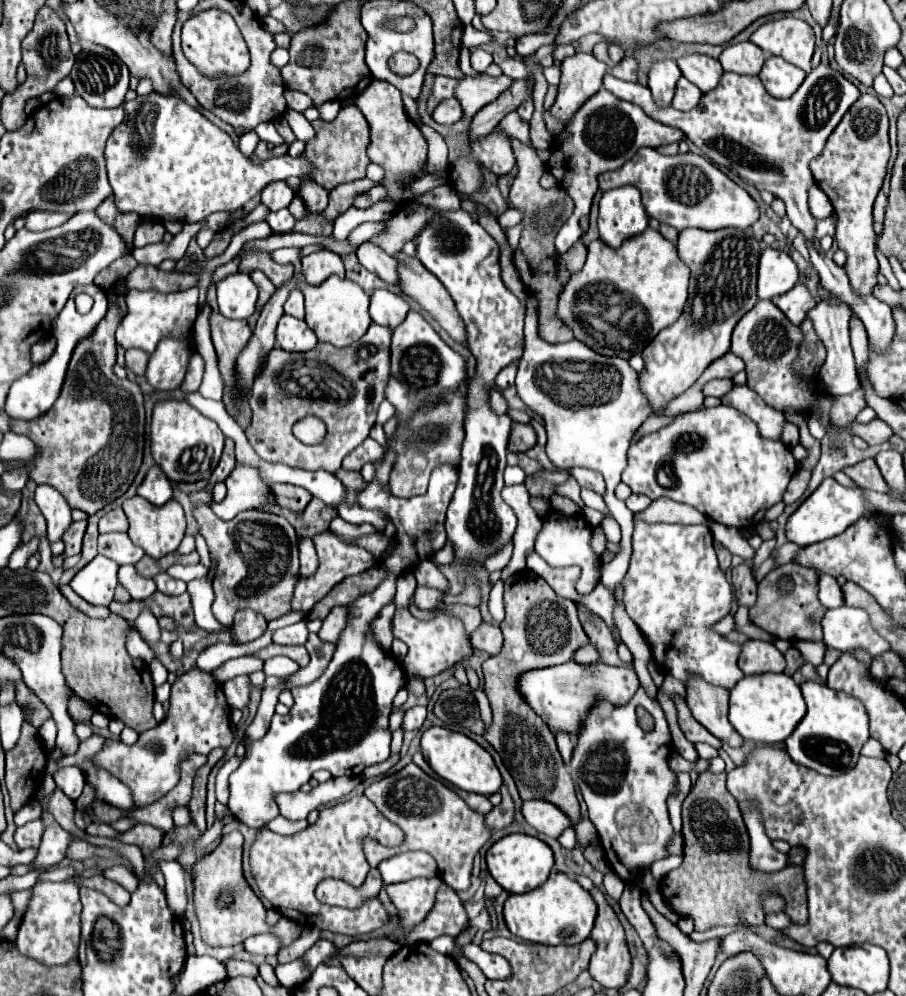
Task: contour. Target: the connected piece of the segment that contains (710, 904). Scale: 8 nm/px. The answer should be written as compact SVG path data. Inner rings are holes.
M704 770L682 806L682 838L684 860L680 868L668 872L660 880L660 894L678 916L694 920L694 930L714 926L736 926L740 920L760 926L762 908L760 892L780 892L786 898L786 914L794 924L808 920L806 880L802 866L786 866L780 872L758 872L750 866L750 840L736 798L726 788L726 774ZM764 880L764 884L760 884Z

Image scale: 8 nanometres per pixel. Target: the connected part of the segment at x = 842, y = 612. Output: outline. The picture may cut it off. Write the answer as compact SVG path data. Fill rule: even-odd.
M834 608L822 618L824 644L840 652L864 650L870 656L878 656L888 650L888 642L872 628L868 614L862 608Z

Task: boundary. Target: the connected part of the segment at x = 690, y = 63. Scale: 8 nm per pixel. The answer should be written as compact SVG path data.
M686 54L676 62L682 70L682 76L696 84L702 92L710 92L720 82L720 76L724 72L718 60L704 54Z

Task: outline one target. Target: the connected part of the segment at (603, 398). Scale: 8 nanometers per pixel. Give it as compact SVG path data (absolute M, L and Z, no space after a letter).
M528 296L524 324L524 356L520 358L520 366L518 366L516 390L518 390L518 396L522 398L522 402L532 412L542 416L546 432L548 432L546 454L554 466L558 466L562 470L570 470L572 466L586 466L586 468L598 470L604 476L604 482L606 482L604 502L608 504L614 520L622 528L622 550L616 554L616 558L612 562L602 564L602 578L600 578L602 584L606 584L608 588L614 590L616 584L624 578L624 574L628 570L630 536L632 536L632 522L634 522L634 514L626 508L626 504L622 500L618 500L614 496L614 488L620 482L620 474L628 466L628 448L632 444L632 432L636 432L646 422L646 418L652 414L652 406L648 404L648 398L640 390L640 374L628 364L628 360L600 356L580 340L570 340L566 344L544 342L537 332L537 304L537 300L532 300L532 296Z

